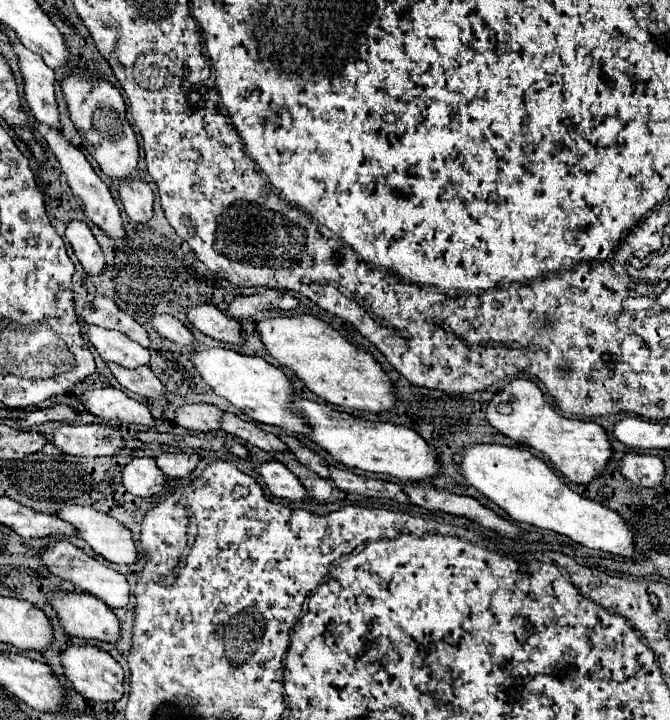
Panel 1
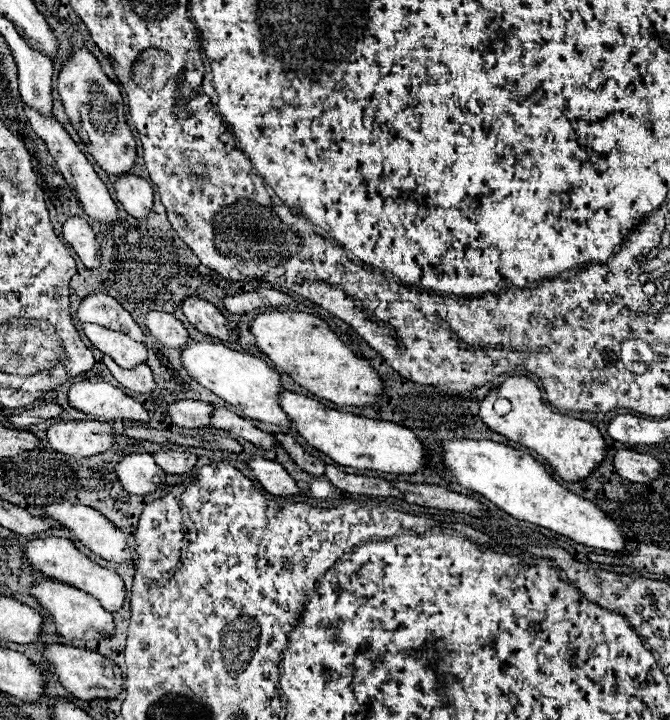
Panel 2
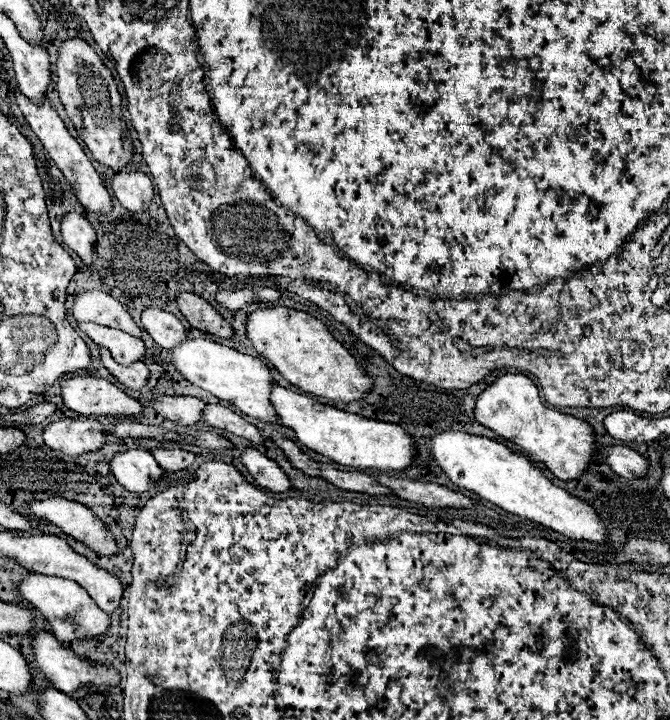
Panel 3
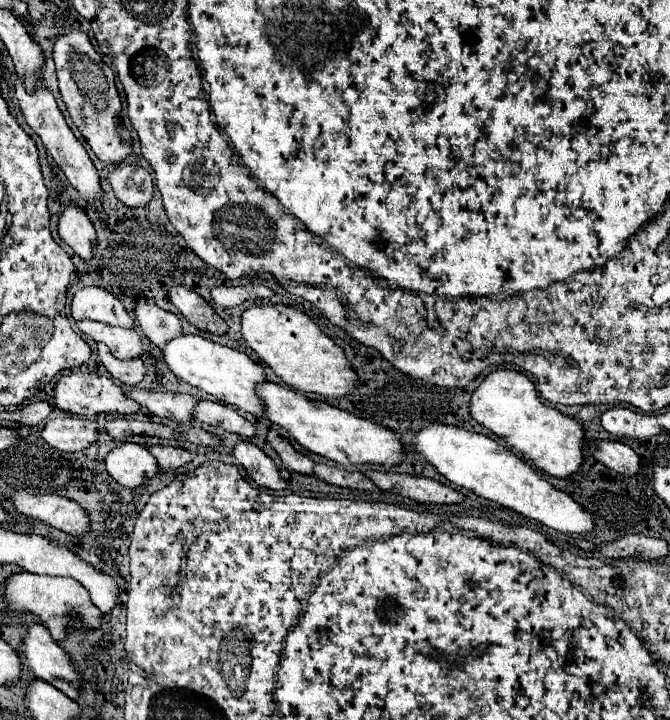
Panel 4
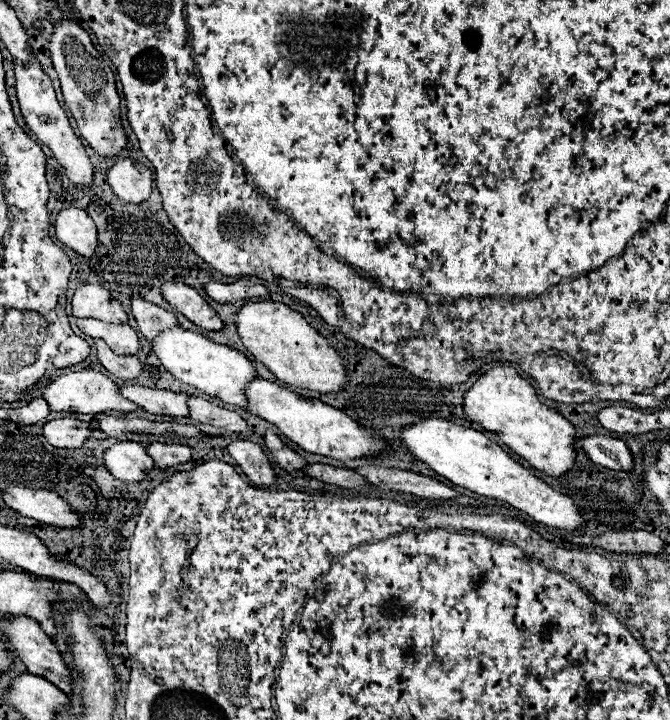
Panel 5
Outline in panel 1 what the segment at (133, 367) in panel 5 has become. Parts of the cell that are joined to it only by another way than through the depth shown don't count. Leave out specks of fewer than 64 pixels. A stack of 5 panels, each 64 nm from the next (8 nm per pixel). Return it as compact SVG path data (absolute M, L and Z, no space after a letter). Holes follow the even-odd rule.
M106 362L116 380L130 392L146 396L146 398L160 398L164 394L164 386L160 380L154 376L154 372L148 366L138 366L134 370L122 368L114 362Z

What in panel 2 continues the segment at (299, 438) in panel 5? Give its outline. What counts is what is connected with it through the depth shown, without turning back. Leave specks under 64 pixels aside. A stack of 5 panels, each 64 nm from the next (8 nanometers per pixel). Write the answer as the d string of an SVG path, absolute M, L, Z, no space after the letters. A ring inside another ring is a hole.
M282 390L278 394L278 404L296 426L298 434L316 450L330 456L336 464L358 468L358 470L380 470L392 474L414 474L424 468L424 448L422 442L410 428L394 422L370 420L364 416L354 416L334 408L326 408L320 402Z

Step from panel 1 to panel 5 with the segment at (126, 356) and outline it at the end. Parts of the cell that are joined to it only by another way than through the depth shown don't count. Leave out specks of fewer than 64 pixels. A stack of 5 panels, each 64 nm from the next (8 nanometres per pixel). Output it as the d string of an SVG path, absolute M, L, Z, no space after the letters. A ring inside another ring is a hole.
M78 318L78 328L92 338L102 338L116 354L134 356L140 348L138 336L128 324L108 324L94 318Z

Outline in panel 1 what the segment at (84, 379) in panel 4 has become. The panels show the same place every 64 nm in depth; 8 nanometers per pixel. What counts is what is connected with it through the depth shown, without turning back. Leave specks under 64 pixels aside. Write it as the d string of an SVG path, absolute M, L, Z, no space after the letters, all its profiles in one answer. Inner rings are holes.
M112 386L84 390L78 398L84 404L86 412L100 416L100 418L144 424L144 426L156 424L150 410L146 408L146 404L140 404L134 398L128 398L124 392L120 392Z

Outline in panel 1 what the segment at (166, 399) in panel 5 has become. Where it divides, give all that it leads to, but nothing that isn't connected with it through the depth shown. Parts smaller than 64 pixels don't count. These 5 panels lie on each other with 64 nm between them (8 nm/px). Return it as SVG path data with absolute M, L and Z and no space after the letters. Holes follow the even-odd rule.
M184 404L176 410L174 424L188 430L220 430L218 428L218 416L222 416L222 410L218 410L212 404Z

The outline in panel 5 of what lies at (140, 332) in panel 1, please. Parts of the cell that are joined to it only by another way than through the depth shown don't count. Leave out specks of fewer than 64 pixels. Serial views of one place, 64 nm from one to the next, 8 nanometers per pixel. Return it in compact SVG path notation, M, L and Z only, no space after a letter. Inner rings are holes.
M80 286L72 298L76 318L96 318L106 322L128 322L128 314L104 286Z

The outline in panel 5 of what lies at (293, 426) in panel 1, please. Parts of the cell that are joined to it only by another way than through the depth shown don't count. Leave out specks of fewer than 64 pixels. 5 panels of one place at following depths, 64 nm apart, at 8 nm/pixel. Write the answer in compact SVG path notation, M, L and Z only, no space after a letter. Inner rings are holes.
M174 326L168 328L164 332L160 332L154 340L150 340L152 350L156 354L156 358L162 362L162 366L178 380L198 388L200 392L220 398L226 404L234 404L234 406L246 406L246 398L242 396L242 386L246 382L252 382L256 378L254 368L250 364L250 360L246 356L242 356L240 352L210 342L208 338L184 330L182 326Z

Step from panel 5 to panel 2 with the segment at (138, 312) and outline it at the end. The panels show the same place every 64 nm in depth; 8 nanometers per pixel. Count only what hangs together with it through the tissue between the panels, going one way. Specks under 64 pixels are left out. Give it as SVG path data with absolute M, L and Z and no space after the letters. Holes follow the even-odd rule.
M156 310L148 312L144 318L144 324L148 326L150 334L168 348L180 348L180 346L188 344L188 340L190 340L182 322L166 312L156 312Z

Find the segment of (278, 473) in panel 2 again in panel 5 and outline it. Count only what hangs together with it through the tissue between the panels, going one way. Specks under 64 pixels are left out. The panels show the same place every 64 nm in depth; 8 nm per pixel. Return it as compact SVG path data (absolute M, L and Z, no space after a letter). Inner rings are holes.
M234 440L232 444L226 446L226 452L240 464L242 472L260 486L270 486L274 484L274 470L262 452L262 448L254 442L248 440Z

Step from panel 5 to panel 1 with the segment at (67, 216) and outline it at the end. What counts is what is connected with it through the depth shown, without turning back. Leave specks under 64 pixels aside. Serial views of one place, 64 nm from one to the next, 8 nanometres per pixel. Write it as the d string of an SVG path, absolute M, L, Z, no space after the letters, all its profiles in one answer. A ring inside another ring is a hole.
M80 220L70 222L66 226L66 240L74 248L76 258L82 262L82 266L88 274L100 274L104 270L102 250L86 222L80 222Z

